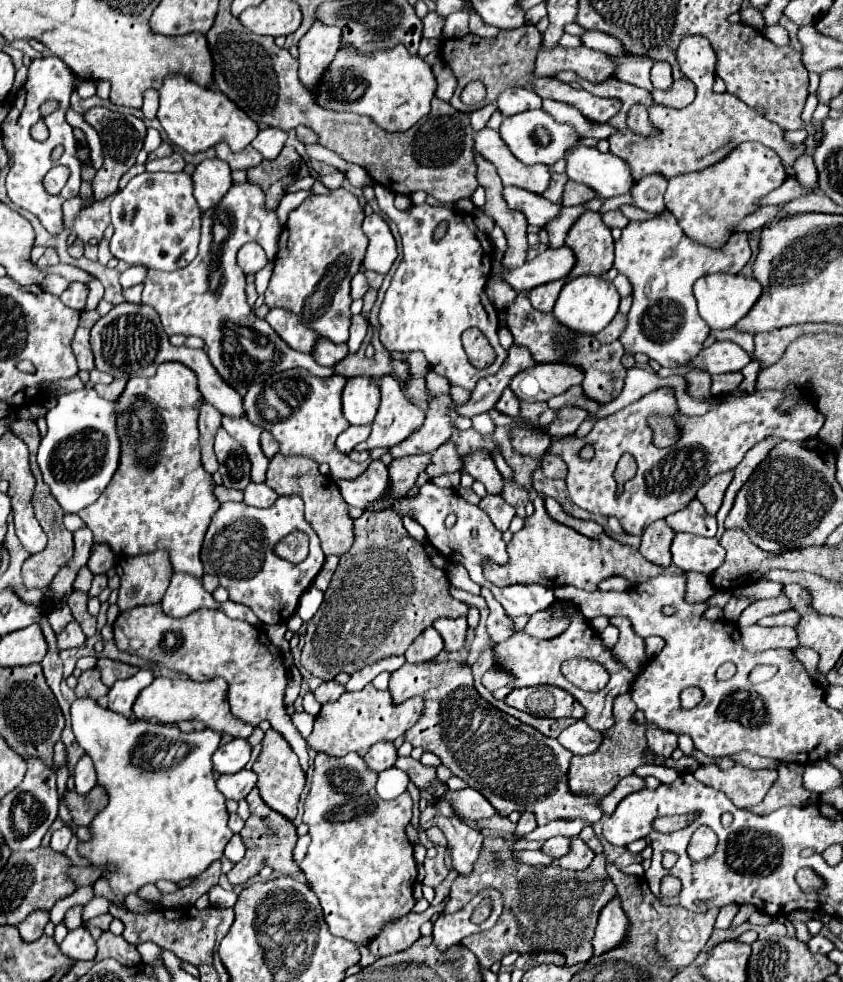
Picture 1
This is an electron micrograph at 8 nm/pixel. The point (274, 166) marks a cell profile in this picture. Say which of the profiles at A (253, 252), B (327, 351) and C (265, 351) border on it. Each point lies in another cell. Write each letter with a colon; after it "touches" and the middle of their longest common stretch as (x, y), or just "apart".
A: apart
B: apart
C: touches (263, 193)

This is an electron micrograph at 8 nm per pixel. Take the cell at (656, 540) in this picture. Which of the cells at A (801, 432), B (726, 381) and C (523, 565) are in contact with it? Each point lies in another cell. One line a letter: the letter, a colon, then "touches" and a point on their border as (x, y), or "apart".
A: touches (650, 523)
B: apart
C: touches (650, 561)

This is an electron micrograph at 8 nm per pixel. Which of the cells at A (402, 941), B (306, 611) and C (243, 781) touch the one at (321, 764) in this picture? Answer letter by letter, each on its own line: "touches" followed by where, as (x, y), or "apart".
A: touches (387, 925)
B: apart
C: apart

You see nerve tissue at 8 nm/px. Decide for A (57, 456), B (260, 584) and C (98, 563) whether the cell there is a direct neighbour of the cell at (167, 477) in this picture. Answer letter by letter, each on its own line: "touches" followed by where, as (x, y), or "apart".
A: touches (119, 459)
B: touches (204, 537)
C: touches (109, 547)

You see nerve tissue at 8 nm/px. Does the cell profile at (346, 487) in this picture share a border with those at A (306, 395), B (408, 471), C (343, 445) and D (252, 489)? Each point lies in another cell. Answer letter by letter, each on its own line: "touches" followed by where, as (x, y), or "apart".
A: touches (356, 477)
B: touches (387, 490)
C: apart
D: apart

